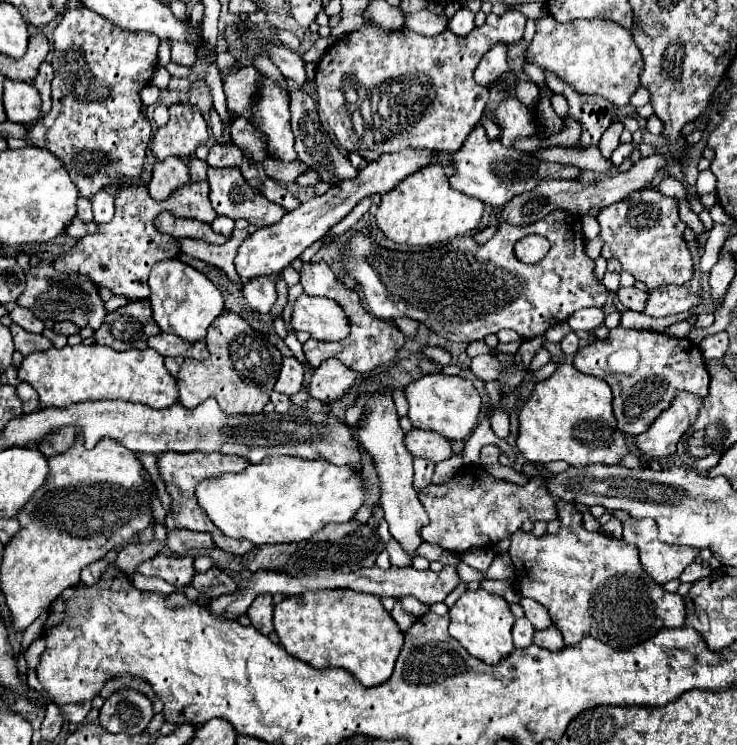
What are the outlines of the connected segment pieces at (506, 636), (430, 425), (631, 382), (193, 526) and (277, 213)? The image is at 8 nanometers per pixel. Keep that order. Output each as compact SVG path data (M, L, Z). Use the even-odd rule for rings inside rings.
M484 589L476 591L466 591L456 605L450 609L450 635L462 643L462 647L486 661L486 663L498 663L502 657L510 655L514 651L512 645L512 625L516 617L510 611L510 605L506 599L492 595Z
M426 373L406 387L408 417L418 429L436 431L448 439L468 439L478 425L480 395L470 379L444 373Z
M624 327L610 329L606 339L596 339L594 343L580 349L574 357L574 365L578 371L600 377L612 387L616 421L618 421L618 427L626 431L628 435L644 433L660 415L660 411L664 411L670 405L670 401L674 399L678 391L690 391L702 397L708 395L710 375L698 345L690 339L670 337L658 331L636 331L636 329L624 329ZM618 347L636 347L640 351L642 359L638 369L632 375L616 375L608 371L606 357Z
M162 453L162 457L158 459L158 469L160 475L166 483L166 489L172 495L172 509L170 515L166 515L165 528L167 533L174 529L188 529L191 531L208 532L212 535L214 543L228 553L236 553L236 555L246 555L248 551L254 549L254 543L250 543L248 539L232 539L222 535L222 531L218 531L218 527L214 527L214 523L210 523L210 519L205 511L198 505L196 501L196 485L204 479L216 479L220 475L226 473L240 473L244 471L248 465L248 459L238 457L238 455L222 455L222 453Z
M226 167L226 169L210 169L208 171L208 183L210 183L210 203L218 215L230 217L230 219L246 219L250 225L266 227L278 223L286 209L278 203L272 203L264 195L256 195L252 187L244 181L238 167Z

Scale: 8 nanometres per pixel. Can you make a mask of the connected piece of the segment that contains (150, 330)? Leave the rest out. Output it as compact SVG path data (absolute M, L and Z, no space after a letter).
M148 299L132 301L114 313L108 313L102 327L94 331L94 341L118 351L146 349L148 337L158 335L160 329L152 319Z

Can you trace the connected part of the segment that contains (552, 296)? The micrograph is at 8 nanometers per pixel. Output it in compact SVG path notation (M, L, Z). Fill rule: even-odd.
M554 211L554 213L550 213L548 217L544 217L544 219L536 221L536 223L532 223L532 225L524 225L524 227L514 227L514 225L502 221L502 223L498 225L496 235L494 235L488 243L484 243L484 245L478 245L470 235L464 235L464 237L456 237L454 241L446 243L444 247L432 247L432 249L428 249L428 251L416 251L416 253L390 251L390 249L378 245L374 239L366 237L364 233L356 231L356 233L350 237L350 241L346 243L346 247L344 247L344 255L342 255L340 263L342 263L344 275L352 277L352 279L358 283L358 287L360 287L362 293L364 293L364 299L366 299L366 305L368 305L370 313L376 315L378 319L394 321L394 319L398 319L398 317L406 317L406 315L410 315L410 309L412 309L412 319L416 319L416 321L420 321L420 323L426 323L426 325L428 325L436 335L440 335L440 337L444 337L444 339L448 339L448 341L472 343L472 341L476 341L476 339L484 339L488 333L498 333L498 331L502 331L502 329L514 329L522 339L532 339L532 337L536 337L536 335L544 335L546 329L552 327L554 323L558 323L558 321L566 321L574 311L584 309L584 307L602 307L604 301L606 301L608 291L606 291L606 287L604 287L604 285L594 277L594 261L586 257L586 253L584 253L584 237L582 237L582 243L580 243L580 237L582 237L580 217L574 217L574 215L568 213L568 211ZM530 233L544 235L544 237L550 241L550 253L542 259L542 263L536 263L536 265L520 263L520 261L516 259L516 255L514 255L514 243L516 243L518 239L530 235Z

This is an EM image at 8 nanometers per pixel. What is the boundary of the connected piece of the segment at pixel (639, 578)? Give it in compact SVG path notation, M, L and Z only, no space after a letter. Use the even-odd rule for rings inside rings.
M558 501L558 519L562 523L556 535L534 537L516 531L510 539L510 559L516 569L516 581L522 597L542 603L562 631L566 645L580 643L584 637L596 637L610 647L632 647L652 637L662 627L682 627L686 621L684 599L668 593L640 567L638 547L604 533L590 533L582 525L582 515L574 503Z

